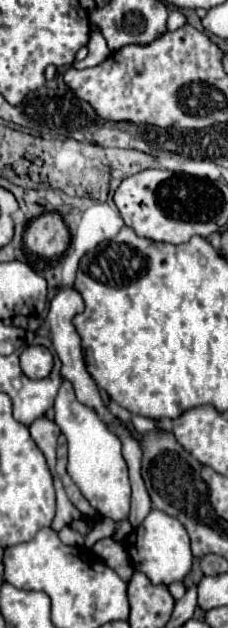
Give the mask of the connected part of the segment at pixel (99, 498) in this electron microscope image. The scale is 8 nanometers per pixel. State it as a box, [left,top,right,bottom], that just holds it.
[54,381,130,521]

